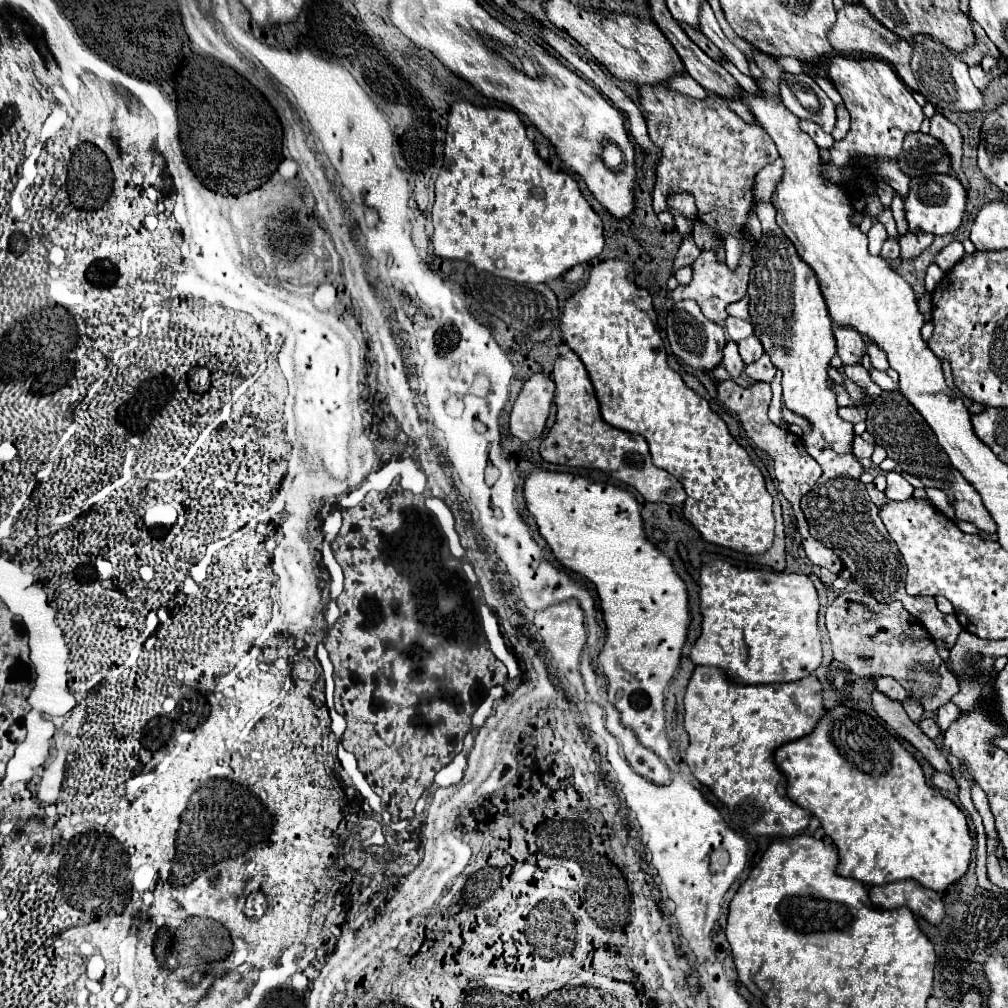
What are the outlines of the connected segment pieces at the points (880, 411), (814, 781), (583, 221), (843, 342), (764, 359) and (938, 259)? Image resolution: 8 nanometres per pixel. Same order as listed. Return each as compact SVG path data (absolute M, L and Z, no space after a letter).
M901 390L893 392L881 392L881 396L873 398L873 402L867 406L867 432L875 438L879 446L887 450L887 456L893 458L899 464L899 470L917 476L925 486L939 488L947 494L947 498L955 506L955 514L959 520L973 522L983 532L995 532L997 526L993 524L993 518L989 512L985 512L979 492L973 488L971 482L963 478L963 474L953 468L949 458L945 456L945 450L939 446L937 436L933 434L931 426L925 424L923 416L913 408L913 404L901 394Z
M837 704L819 718L811 734L777 748L773 760L787 778L787 796L817 816L825 834L835 842L841 876L869 886L917 880L925 888L943 892L967 872L973 838L965 814L937 788L929 786L921 764L877 718Z
M455 102L449 112L446 133L445 164L435 182L435 204L431 212L431 242L437 256L465 260L473 264L477 272L491 272L515 282L549 282L577 264L591 262L603 252L605 238L601 218L567 172L553 172L549 164L537 156L517 112Z
M835 326L835 342L837 342L837 356L843 360L843 364L857 364L861 362L861 356L865 352L865 344L861 336L853 328Z
M763 354L757 362L751 362L745 366L745 374L753 380L753 382L771 382L775 376L777 368L773 366L773 362L769 360L767 354Z
M953 240L951 244L947 244L937 256L935 256L935 264L942 268L944 272L948 272L949 268L953 268L953 264L959 261L959 256L963 256L963 244L959 240Z

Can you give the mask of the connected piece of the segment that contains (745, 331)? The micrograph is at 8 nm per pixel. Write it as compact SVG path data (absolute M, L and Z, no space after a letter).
M729 316L725 320L725 332L727 332L727 336L733 342L739 342L739 340L743 340L743 338L747 338L747 336L753 334L753 326L747 320L739 320L739 318L731 318Z

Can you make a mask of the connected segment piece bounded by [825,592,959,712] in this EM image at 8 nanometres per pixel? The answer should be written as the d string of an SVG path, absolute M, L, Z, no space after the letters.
M841 592L833 604L827 608L827 632L833 644L833 656L843 662L851 672L857 676L893 676L909 694L909 698L915 698L923 704L925 710L933 712L947 704L957 692L959 684L957 678L947 670L947 664L943 658L937 654L937 648L925 630L925 626L911 616L901 602L877 602L869 592Z

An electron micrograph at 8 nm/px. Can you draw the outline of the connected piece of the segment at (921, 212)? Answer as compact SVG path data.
M923 174L911 178L909 196L905 198L905 212L909 230L923 230L931 234L949 234L955 232L965 216L965 202L967 202L967 190L961 186L961 182L949 174Z

